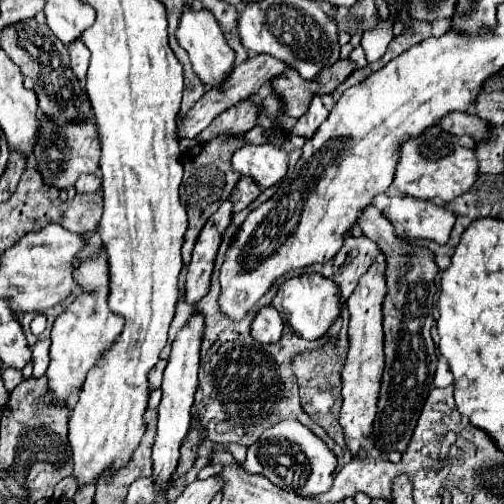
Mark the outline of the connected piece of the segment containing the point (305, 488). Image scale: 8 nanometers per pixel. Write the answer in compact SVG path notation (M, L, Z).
M287 419L267 429L263 437L259 437L259 441L249 447L247 461L243 463L243 467L249 473L265 475L273 485L287 489L299 497L315 497L331 489L337 459L335 453L319 437L315 437L303 423Z

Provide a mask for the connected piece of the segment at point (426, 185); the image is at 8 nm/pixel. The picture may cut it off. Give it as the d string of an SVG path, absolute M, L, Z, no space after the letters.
M433 125L425 129L419 137L409 137L399 147L399 163L395 171L395 187L411 197L429 201L451 201L475 183L477 159L471 149L459 145L459 139L441 127Z

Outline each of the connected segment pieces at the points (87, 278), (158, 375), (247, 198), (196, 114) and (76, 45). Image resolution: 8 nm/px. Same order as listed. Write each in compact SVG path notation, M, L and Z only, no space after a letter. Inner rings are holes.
M101 253L97 257L79 261L75 279L81 283L83 293L55 319L51 329L53 345L51 345L51 365L45 373L49 379L49 391L45 403L67 401L67 397L73 391L79 391L87 373L97 365L103 353L115 343L115 339L123 331L123 317L109 311L107 307L107 293L109 293L107 257Z
M161 359L161 361L155 365L155 369L151 369L151 377L149 377L149 385L151 385L151 389L157 389L157 387L161 385L165 365L167 365L167 359Z
M241 177L229 197L233 203L233 213L239 213L241 209L245 209L259 193L261 193L261 187L255 181L251 181L251 177Z
M253 55L249 57L247 61L243 61L241 65L237 65L233 71L231 71L231 77L225 81L225 85L221 89L209 89L183 117L181 117L181 125L177 127L177 133L181 139L193 139L197 137L209 123L211 119L215 119L219 113L223 113L225 109L237 105L239 101L243 99L249 99L251 95L255 95L259 91L259 87L267 81L271 81L273 77L277 77L279 73L283 73L287 69L287 63L281 61L281 59L275 59L275 57L269 57L269 55Z
M81 39L71 41L67 45L69 53L71 53L71 69L75 71L75 75L79 77L79 81L83 83L85 73L87 73L87 65L89 65L89 49L83 45Z

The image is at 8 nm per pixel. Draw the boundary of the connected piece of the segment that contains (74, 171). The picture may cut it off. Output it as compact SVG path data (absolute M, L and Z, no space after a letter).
M41 115L43 131L39 135L39 141L35 145L35 167L47 177L47 185L59 185L59 189L73 187L79 175L87 173L99 173L99 159L101 159L101 147L99 147L99 133L93 129L95 125L91 121L83 125L67 125L57 127L53 121L49 121L45 115Z

